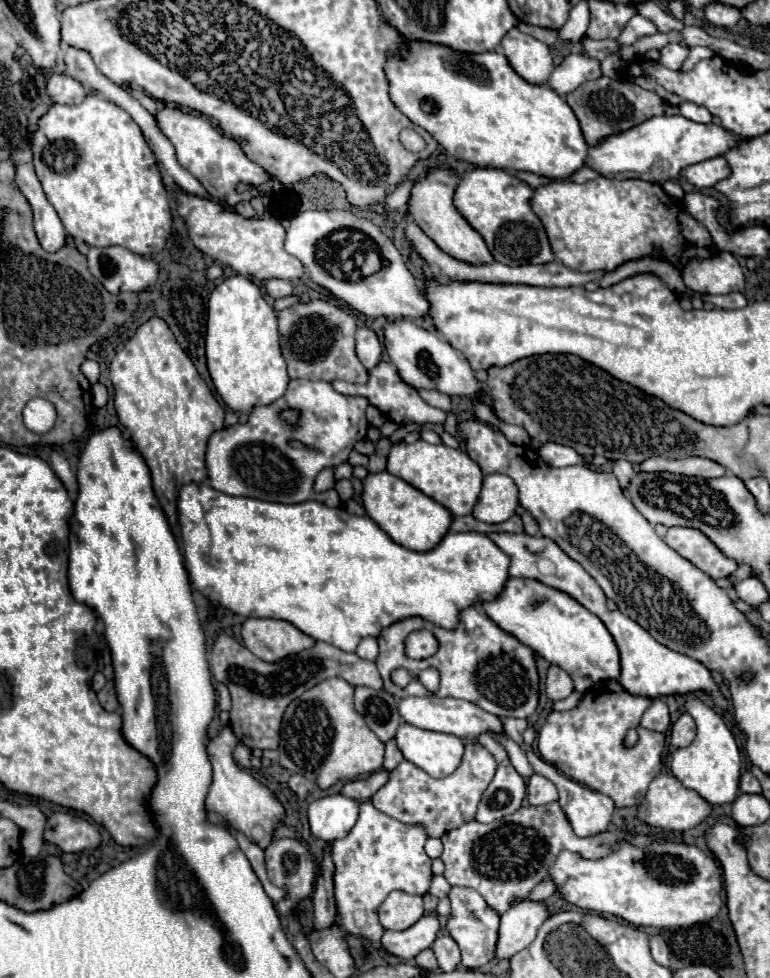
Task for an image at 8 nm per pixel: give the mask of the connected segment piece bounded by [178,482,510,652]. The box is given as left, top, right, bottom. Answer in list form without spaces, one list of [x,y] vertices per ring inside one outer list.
[[[190,482],[184,484],[178,492],[178,526],[182,534],[182,546],[184,556],[190,566],[190,580],[192,588],[198,590],[204,598],[210,602],[240,614],[240,616],[254,616],[254,618],[280,618],[296,624],[304,634],[312,636],[314,640],[324,640],[332,646],[338,646],[344,652],[354,652],[358,642],[364,636],[378,636],[382,628],[388,624],[394,624],[396,620],[402,620],[404,616],[424,616],[426,620],[432,620],[434,624],[440,624],[442,628],[456,628],[456,612],[464,608],[464,604],[482,604],[484,600],[492,600],[500,594],[500,588],[504,588],[504,582],[508,580],[508,556],[484,534],[476,532],[450,532],[446,538],[430,552],[414,552],[400,544],[396,544],[372,518],[368,516],[354,516],[348,514],[344,508],[330,508],[320,502],[302,502],[302,504],[278,504],[278,502],[264,502],[256,498],[242,498],[242,496],[228,496],[224,492],[214,490],[212,486],[204,482]]]

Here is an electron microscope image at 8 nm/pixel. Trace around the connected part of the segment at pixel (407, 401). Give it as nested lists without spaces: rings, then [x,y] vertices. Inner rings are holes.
[[[380,362],[376,364],[372,370],[370,370],[370,378],[366,384],[348,384],[348,382],[332,382],[334,390],[340,392],[340,394],[348,394],[348,396],[366,396],[370,400],[372,406],[376,406],[386,418],[394,420],[396,424],[442,424],[446,420],[446,414],[444,416],[438,416],[436,412],[442,412],[440,408],[434,408],[430,404],[426,404],[420,394],[408,386],[396,372],[394,364],[390,362]]]

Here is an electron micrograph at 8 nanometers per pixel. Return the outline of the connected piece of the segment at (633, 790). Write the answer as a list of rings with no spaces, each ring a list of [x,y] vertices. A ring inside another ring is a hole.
[[[616,680],[598,682],[582,694],[582,700],[576,708],[572,708],[568,712],[550,712],[548,714],[544,726],[540,728],[540,734],[538,734],[538,750],[548,764],[556,766],[570,780],[610,796],[616,802],[616,806],[620,806],[620,808],[622,806],[636,806],[640,802],[640,796],[646,794],[648,784],[662,770],[664,734],[652,732],[652,730],[646,730],[640,726],[640,718],[646,712],[646,708],[650,708],[650,704],[652,704],[652,698],[634,696],[634,694],[626,692]],[[630,728],[638,730],[640,740],[634,748],[628,750],[628,748],[624,748],[622,738],[624,738],[626,730],[630,730]]]

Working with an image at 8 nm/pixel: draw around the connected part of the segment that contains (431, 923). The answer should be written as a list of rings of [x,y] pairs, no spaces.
[[[426,914],[408,930],[402,932],[386,930],[380,942],[388,954],[398,956],[402,960],[412,960],[418,952],[432,946],[432,942],[438,936],[438,930],[440,930],[438,918],[434,914]]]

